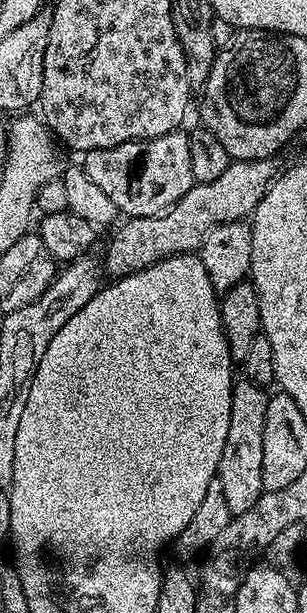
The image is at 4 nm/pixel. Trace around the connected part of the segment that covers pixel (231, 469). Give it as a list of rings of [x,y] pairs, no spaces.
[[[247,379],[237,380],[232,386],[230,431],[226,431],[226,447],[222,447],[216,480],[222,483],[226,507],[230,507],[233,515],[250,511],[266,491],[262,483],[262,427],[269,394],[264,392],[261,386]]]

